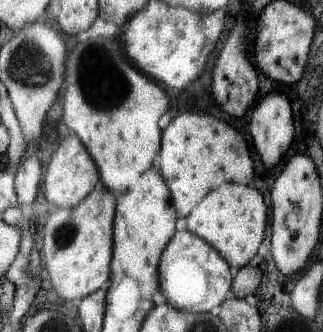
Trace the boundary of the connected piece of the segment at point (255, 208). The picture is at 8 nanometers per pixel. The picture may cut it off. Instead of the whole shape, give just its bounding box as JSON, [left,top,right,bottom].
[187,183,267,269]

